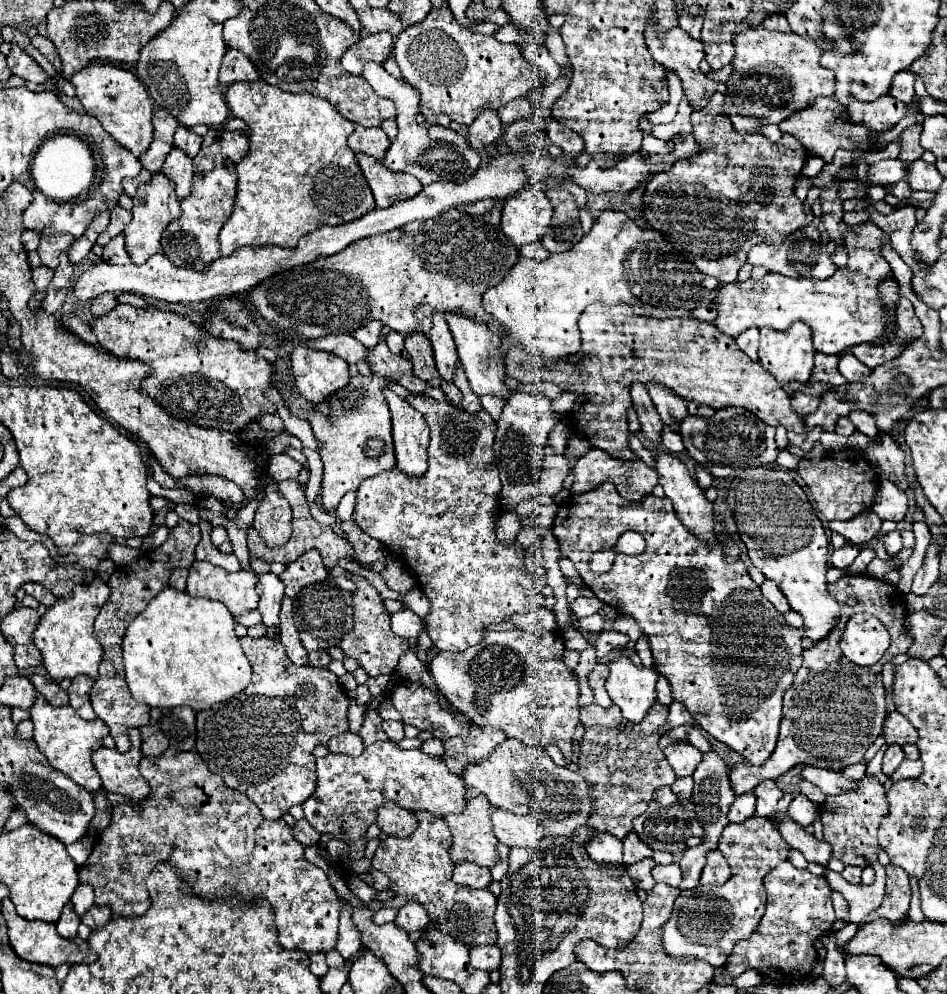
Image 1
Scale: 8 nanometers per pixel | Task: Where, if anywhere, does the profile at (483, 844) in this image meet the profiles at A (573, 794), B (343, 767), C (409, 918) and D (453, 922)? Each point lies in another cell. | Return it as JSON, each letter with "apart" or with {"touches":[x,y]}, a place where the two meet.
{"A":{"touches":[477,795]},"B":{"touches":[456,813]},"C":"apart","D":{"touches":[450,839]}}

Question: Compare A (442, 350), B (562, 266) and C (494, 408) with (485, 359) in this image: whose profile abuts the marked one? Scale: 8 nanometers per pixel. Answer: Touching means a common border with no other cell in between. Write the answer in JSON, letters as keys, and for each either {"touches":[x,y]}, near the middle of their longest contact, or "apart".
{"A":{"touches":[452,335]},"B":{"touches":[499,349]},"C":{"touches":[493,395]}}

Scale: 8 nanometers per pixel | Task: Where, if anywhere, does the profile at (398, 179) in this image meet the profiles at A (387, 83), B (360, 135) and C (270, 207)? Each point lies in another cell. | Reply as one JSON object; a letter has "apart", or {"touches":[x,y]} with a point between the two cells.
{"A":{"touches":[403,171]},"B":{"touches":[369,155]},"C":{"touches":[365,179]}}

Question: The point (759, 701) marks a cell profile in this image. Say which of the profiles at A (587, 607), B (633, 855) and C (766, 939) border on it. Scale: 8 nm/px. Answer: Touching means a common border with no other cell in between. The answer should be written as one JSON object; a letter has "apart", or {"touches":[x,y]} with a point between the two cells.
{"A":{"touches":[598,598]},"B":"apart","C":"apart"}

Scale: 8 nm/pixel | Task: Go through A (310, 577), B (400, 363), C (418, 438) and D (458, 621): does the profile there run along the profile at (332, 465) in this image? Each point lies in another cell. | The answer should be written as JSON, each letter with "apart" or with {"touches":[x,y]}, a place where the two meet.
{"A":"apart","B":{"touches":[379,375]},"C":{"touches":[391,425]},"D":{"touches":[373,476]}}

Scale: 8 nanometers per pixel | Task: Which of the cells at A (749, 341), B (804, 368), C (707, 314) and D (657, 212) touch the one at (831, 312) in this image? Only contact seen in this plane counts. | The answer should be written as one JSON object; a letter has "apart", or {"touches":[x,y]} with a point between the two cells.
{"A":{"touches":[747,329]},"B":{"touches":[790,326]},"C":{"touches":[716,311]},"D":{"touches":[728,283]}}

